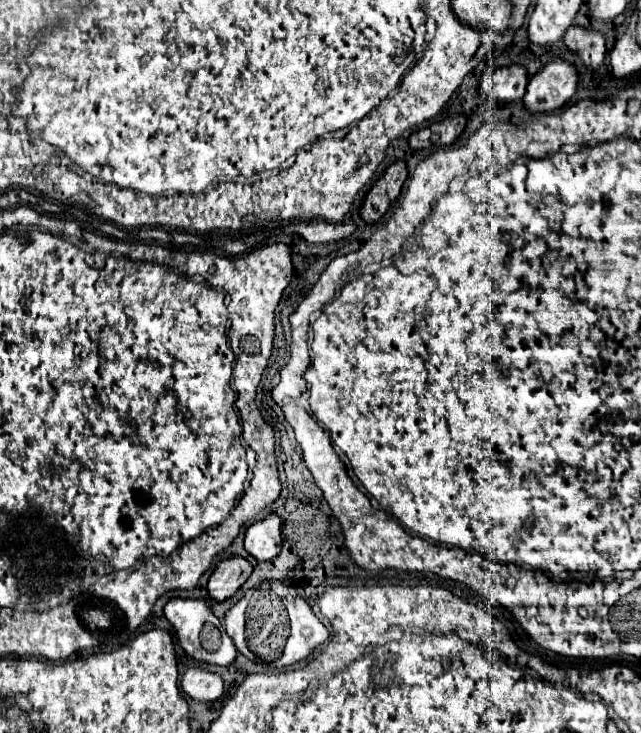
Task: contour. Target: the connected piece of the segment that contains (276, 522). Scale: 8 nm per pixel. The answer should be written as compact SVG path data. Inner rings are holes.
M271 513L269 517L249 525L245 533L245 549L259 561L271 561L281 551L281 517Z

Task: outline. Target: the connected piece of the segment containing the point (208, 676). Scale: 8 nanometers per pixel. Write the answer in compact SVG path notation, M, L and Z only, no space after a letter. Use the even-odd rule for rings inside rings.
M195 663L185 671L181 687L195 701L215 701L223 695L225 681L219 673L209 671L203 663Z

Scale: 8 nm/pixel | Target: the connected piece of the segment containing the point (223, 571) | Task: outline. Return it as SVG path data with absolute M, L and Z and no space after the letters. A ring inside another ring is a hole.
M233 555L233 557L223 559L215 567L215 571L207 583L209 597L213 597L217 601L233 597L237 593L237 589L249 579L251 571L253 571L251 563L241 555Z

